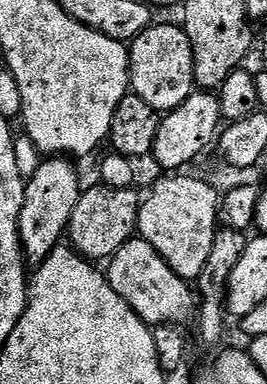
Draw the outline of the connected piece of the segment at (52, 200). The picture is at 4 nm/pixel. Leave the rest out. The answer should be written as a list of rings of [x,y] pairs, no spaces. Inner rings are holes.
[[[63,155],[48,156],[40,160],[37,171],[33,171],[33,175],[26,178],[25,203],[21,207],[19,220],[19,238],[28,266],[42,265],[54,249],[60,248],[62,241],[59,240],[64,240],[67,224],[73,215],[73,207],[77,207],[79,202],[79,173],[67,161],[70,160]]]

